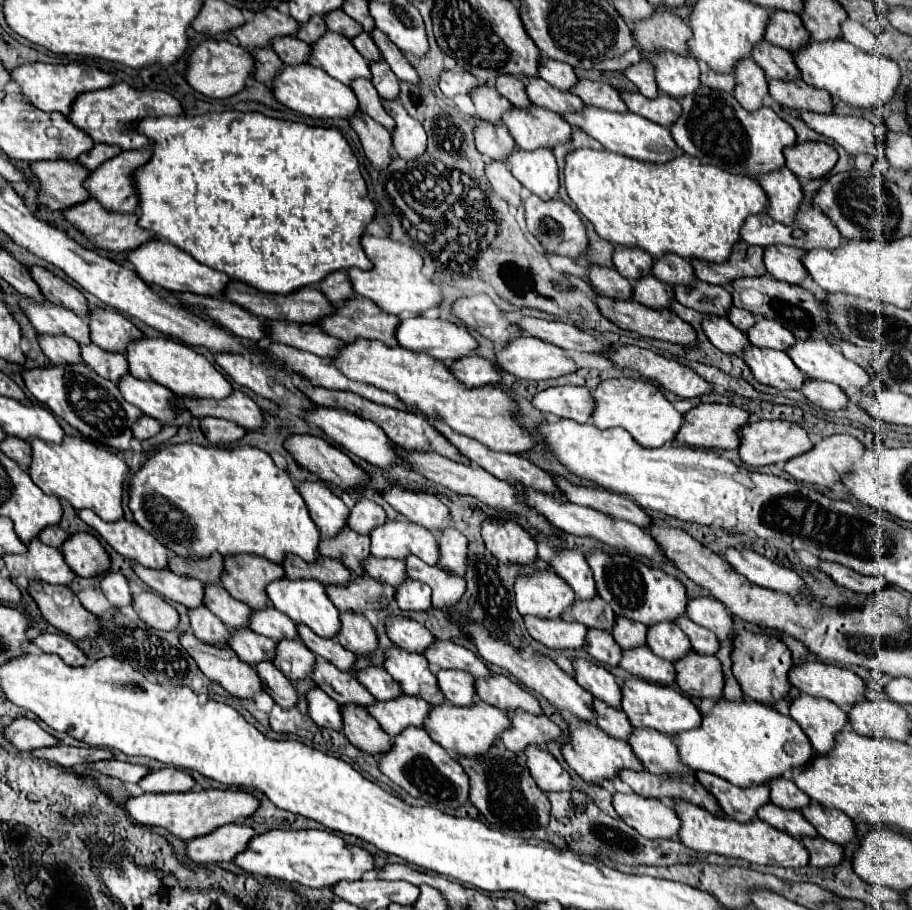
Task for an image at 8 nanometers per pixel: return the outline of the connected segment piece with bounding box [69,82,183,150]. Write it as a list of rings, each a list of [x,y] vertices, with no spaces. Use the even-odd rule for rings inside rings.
[[[117,82],[109,88],[101,88],[97,92],[83,92],[73,100],[73,112],[69,112],[69,120],[83,132],[91,136],[93,142],[113,144],[123,150],[135,150],[149,144],[143,134],[135,134],[135,122],[145,116],[177,116],[181,114],[181,104],[167,92],[161,90],[135,90],[125,82]]]

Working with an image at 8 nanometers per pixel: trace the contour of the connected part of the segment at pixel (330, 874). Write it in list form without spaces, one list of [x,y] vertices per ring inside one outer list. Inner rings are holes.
[[[269,830],[263,834],[257,834],[249,840],[247,848],[239,852],[233,862],[245,872],[245,874],[259,874],[271,880],[287,882],[287,884],[301,884],[309,888],[323,888],[333,886],[339,880],[359,880],[363,872],[373,870],[373,858],[367,850],[347,844],[341,836],[331,834],[327,830]]]

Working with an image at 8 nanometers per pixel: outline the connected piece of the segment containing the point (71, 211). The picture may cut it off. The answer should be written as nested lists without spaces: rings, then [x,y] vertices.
[[[93,198],[85,200],[83,204],[77,204],[73,208],[65,208],[63,210],[65,220],[75,226],[85,238],[87,242],[97,248],[97,250],[105,250],[105,252],[113,252],[113,254],[121,254],[121,252],[129,252],[137,246],[141,246],[143,242],[147,242],[151,238],[151,234],[143,228],[137,226],[137,214],[115,214],[115,212],[107,212],[105,208],[101,208],[101,204]]]

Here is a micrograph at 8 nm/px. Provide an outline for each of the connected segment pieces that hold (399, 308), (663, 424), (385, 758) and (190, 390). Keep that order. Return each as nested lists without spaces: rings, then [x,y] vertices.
[[[363,234],[361,246],[367,254],[367,258],[373,262],[373,270],[363,272],[363,270],[347,270],[349,280],[353,280],[353,290],[359,296],[369,298],[375,302],[381,310],[389,314],[419,314],[423,310],[429,310],[441,302],[441,290],[437,284],[427,280],[421,274],[423,258],[417,250],[411,246],[405,246],[401,242],[393,242],[389,238],[377,238]]]
[[[611,378],[603,380],[595,390],[593,390],[593,416],[589,418],[591,424],[597,428],[613,428],[621,426],[625,428],[637,444],[645,448],[659,448],[665,442],[671,442],[675,434],[681,428],[683,414],[679,414],[671,402],[661,394],[661,390],[655,384],[643,382],[643,380],[633,380],[633,378]]]
[[[407,728],[393,738],[393,750],[381,754],[379,768],[389,776],[397,786],[401,786],[413,798],[423,798],[433,806],[443,808],[461,808],[469,802],[469,776],[461,764],[447,754],[423,728]]]
[[[141,338],[129,344],[127,350],[129,360],[129,372],[137,380],[153,380],[157,384],[163,384],[173,394],[183,398],[195,398],[195,400],[223,400],[233,394],[233,386],[227,382],[227,378],[199,352],[193,348],[171,340],[171,338]]]

